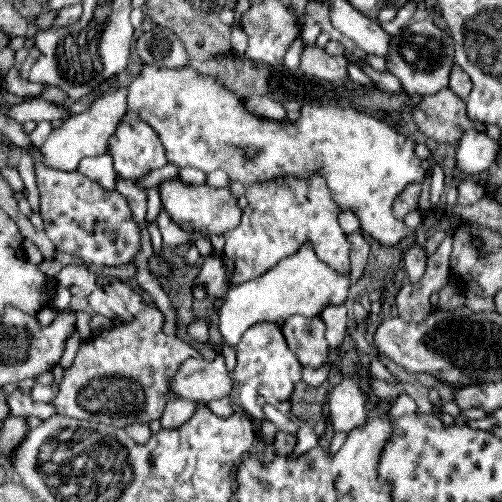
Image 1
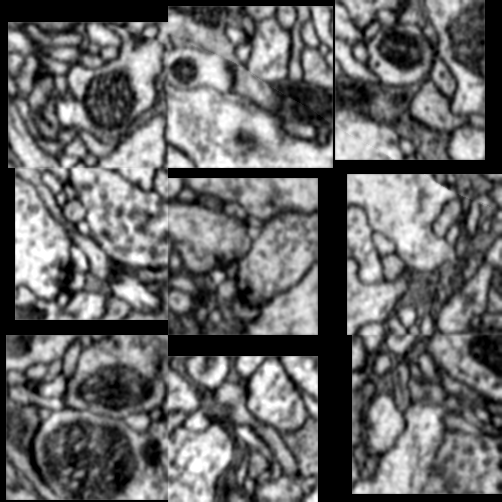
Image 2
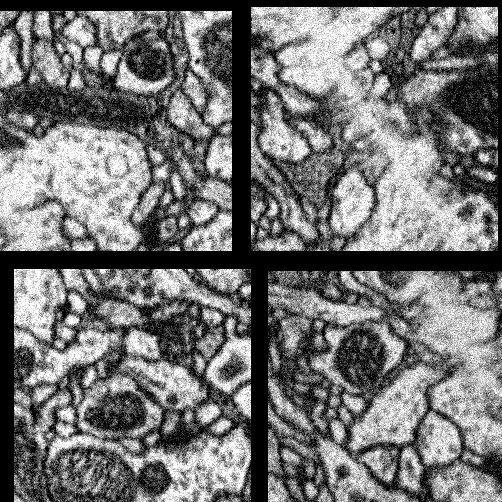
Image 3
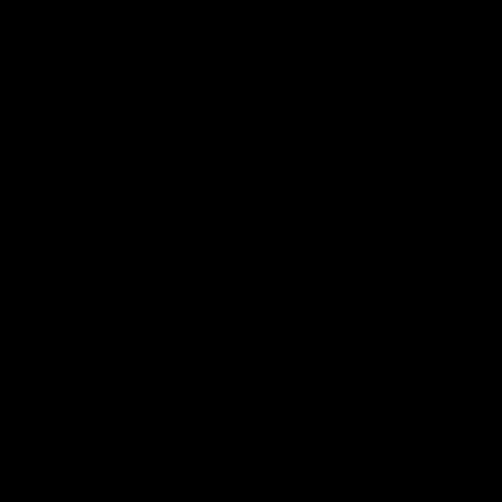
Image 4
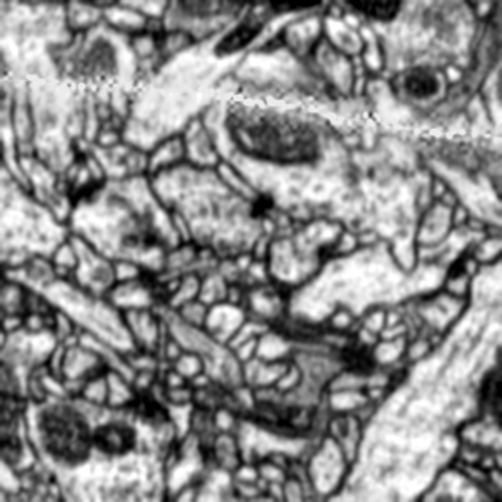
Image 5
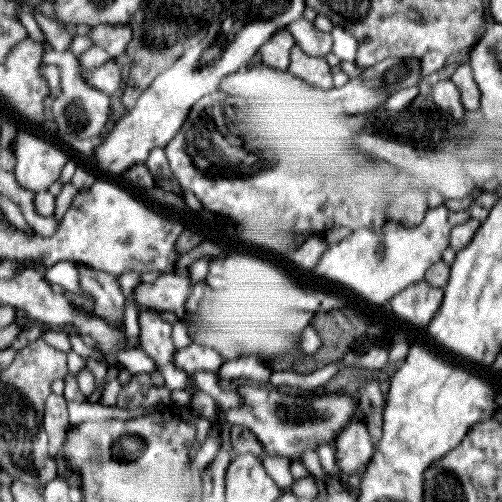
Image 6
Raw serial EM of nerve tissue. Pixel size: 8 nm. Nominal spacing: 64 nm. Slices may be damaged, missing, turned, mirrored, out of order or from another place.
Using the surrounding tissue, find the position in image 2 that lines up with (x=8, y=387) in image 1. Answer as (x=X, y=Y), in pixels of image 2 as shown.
(x=10, y=379)

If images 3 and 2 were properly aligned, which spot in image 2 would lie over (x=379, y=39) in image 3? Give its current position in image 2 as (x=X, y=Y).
(x=413, y=306)

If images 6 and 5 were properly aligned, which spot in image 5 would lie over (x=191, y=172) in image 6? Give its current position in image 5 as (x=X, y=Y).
(x=229, y=146)

